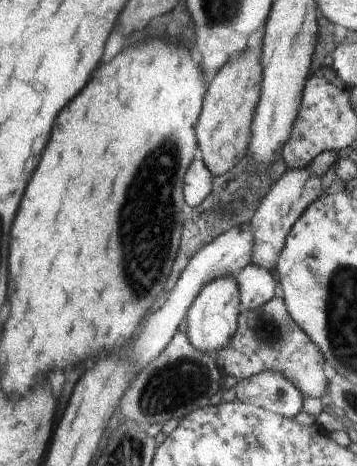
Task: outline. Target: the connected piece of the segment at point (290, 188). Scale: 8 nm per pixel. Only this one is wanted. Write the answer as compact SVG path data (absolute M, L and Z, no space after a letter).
M309 165L303 168L289 168L267 192L263 201L249 221L254 235L252 247L252 262L270 271L275 267L280 251L283 249L287 234L301 214L324 192L321 186L323 176L309 170Z

